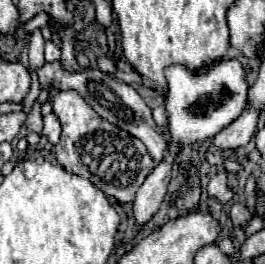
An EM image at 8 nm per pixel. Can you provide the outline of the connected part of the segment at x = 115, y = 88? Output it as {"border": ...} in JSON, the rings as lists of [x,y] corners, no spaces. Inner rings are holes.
{"border":[[[60,62],[44,64],[38,70],[38,76],[40,76],[42,88],[50,86],[52,90],[70,90],[70,88],[76,90],[104,120],[108,120],[110,124],[118,126],[120,130],[130,132],[132,136],[136,136],[138,140],[142,140],[144,146],[146,146],[146,150],[148,150],[148,154],[152,156],[152,160],[156,164],[164,160],[166,150],[168,150],[168,140],[164,136],[164,130],[154,122],[152,110],[146,106],[146,102],[138,96],[138,92],[132,86],[128,86],[124,82],[118,82],[110,74],[104,74],[100,70],[92,70],[92,68],[86,68],[80,74],[70,74],[66,70],[60,70]]]}

